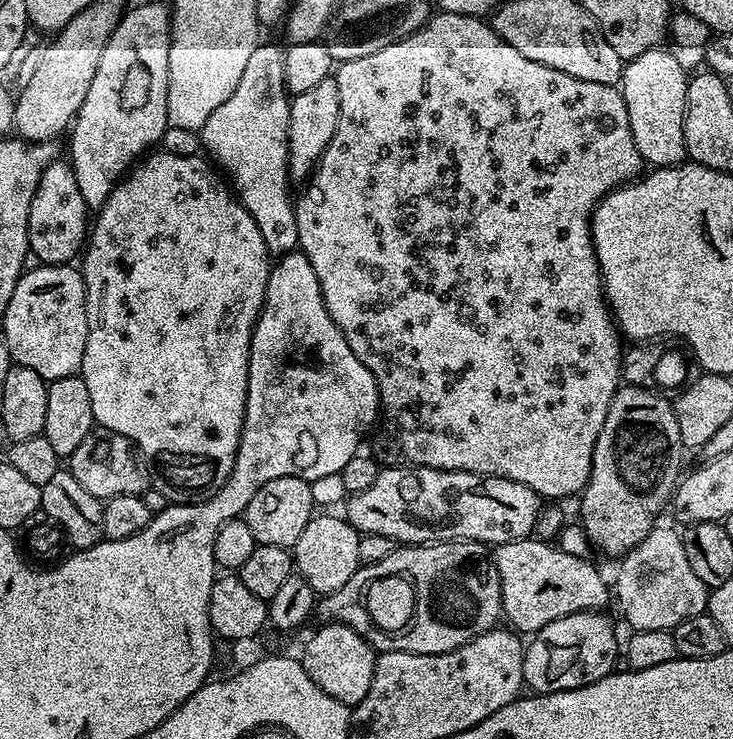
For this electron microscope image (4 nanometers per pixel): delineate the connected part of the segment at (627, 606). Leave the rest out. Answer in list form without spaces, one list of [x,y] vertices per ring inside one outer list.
[[[663,526],[653,528],[646,534],[646,538],[642,538],[642,542],[638,542],[630,551],[624,553],[619,561],[620,573],[616,576],[616,584],[614,580],[614,600],[615,603],[616,600],[620,603],[620,612],[632,632],[671,630],[686,622],[686,618],[705,615],[710,589],[702,582],[702,578],[698,578],[698,574],[694,574],[686,558],[684,537],[675,527],[672,528]]]

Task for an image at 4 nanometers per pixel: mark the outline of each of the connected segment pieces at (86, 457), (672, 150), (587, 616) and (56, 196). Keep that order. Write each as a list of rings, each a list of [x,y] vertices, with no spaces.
[[[96,426],[85,440],[66,460],[67,471],[78,478],[78,482],[90,490],[99,500],[106,501],[118,494],[134,494],[143,496],[150,486],[150,468],[145,457],[141,455],[135,444],[122,434],[114,434],[110,430]]]
[[[664,46],[651,48],[646,50],[646,54],[638,54],[627,61],[618,85],[628,107],[634,146],[638,146],[641,161],[652,168],[672,168],[675,164],[683,164],[688,154],[684,141],[684,115],[690,76],[684,73],[679,58],[675,56],[677,53],[666,49]]]
[[[600,610],[575,612],[542,626],[542,630],[534,633],[524,650],[525,685],[536,694],[565,692],[612,675],[617,667],[618,644],[616,648],[616,632],[604,615]]]
[[[53,162],[48,165],[38,182],[38,190],[34,190],[34,198],[30,202],[30,218],[28,219],[28,246],[33,257],[37,256],[40,264],[72,264],[81,255],[90,235],[90,209],[82,198],[82,190],[78,190],[78,178],[74,174],[71,163]]]

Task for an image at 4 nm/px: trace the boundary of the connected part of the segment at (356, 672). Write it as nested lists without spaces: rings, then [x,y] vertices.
[[[339,622],[324,624],[304,644],[302,663],[306,674],[310,674],[310,682],[318,686],[318,690],[326,690],[330,698],[338,698],[338,702],[355,706],[366,698],[366,690],[370,690],[370,678],[374,678],[374,666],[378,655],[376,649],[369,646],[350,626]]]

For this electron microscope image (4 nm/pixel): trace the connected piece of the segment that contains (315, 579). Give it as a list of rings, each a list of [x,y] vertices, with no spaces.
[[[316,514],[311,522],[302,530],[302,538],[298,538],[294,549],[294,568],[299,576],[306,578],[310,586],[318,594],[331,594],[342,590],[350,578],[362,566],[358,558],[358,542],[361,533],[353,524],[349,524],[343,515]]]

